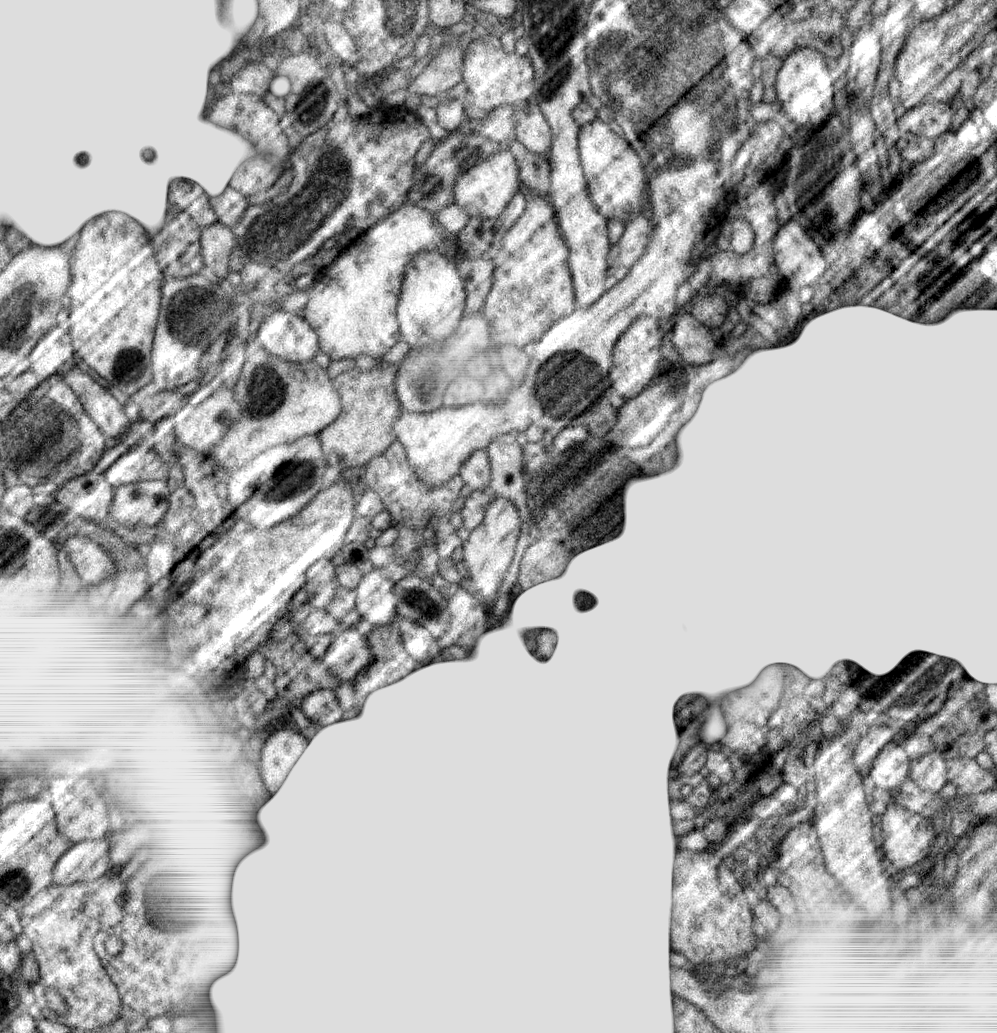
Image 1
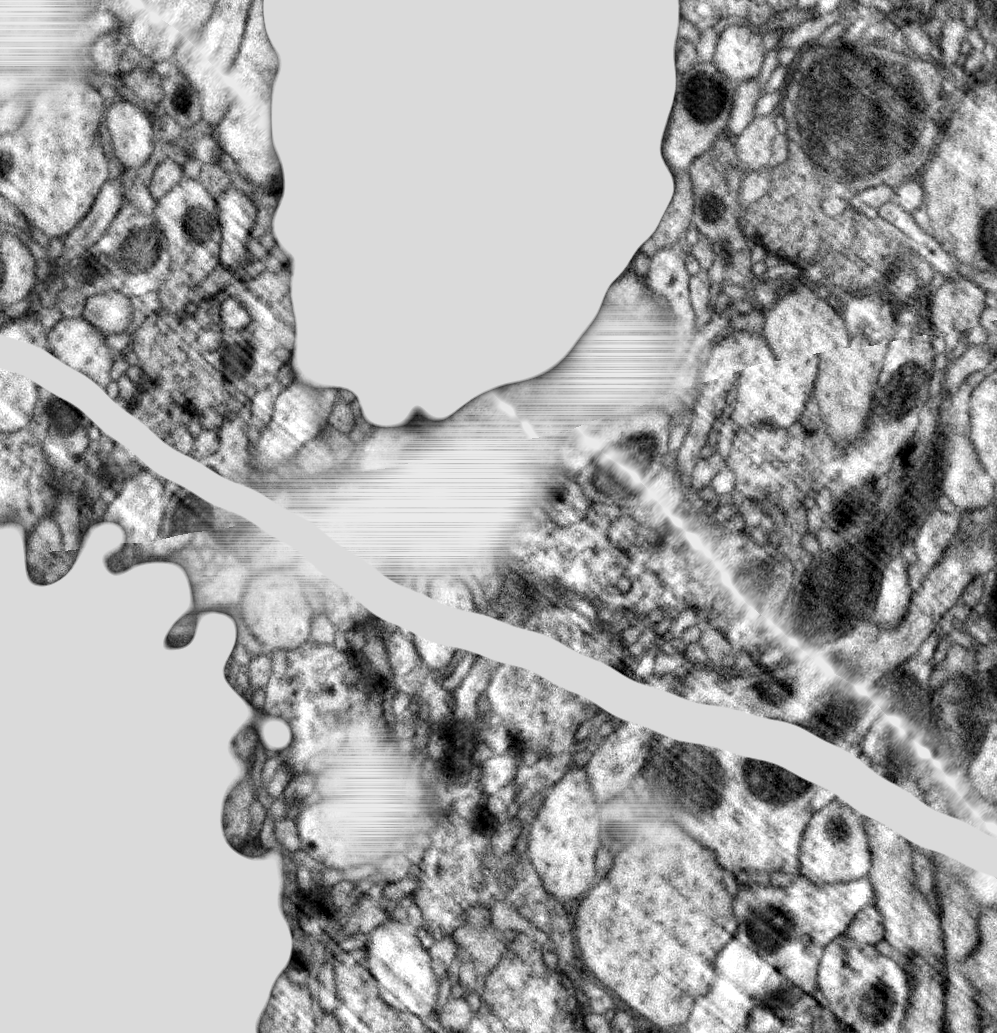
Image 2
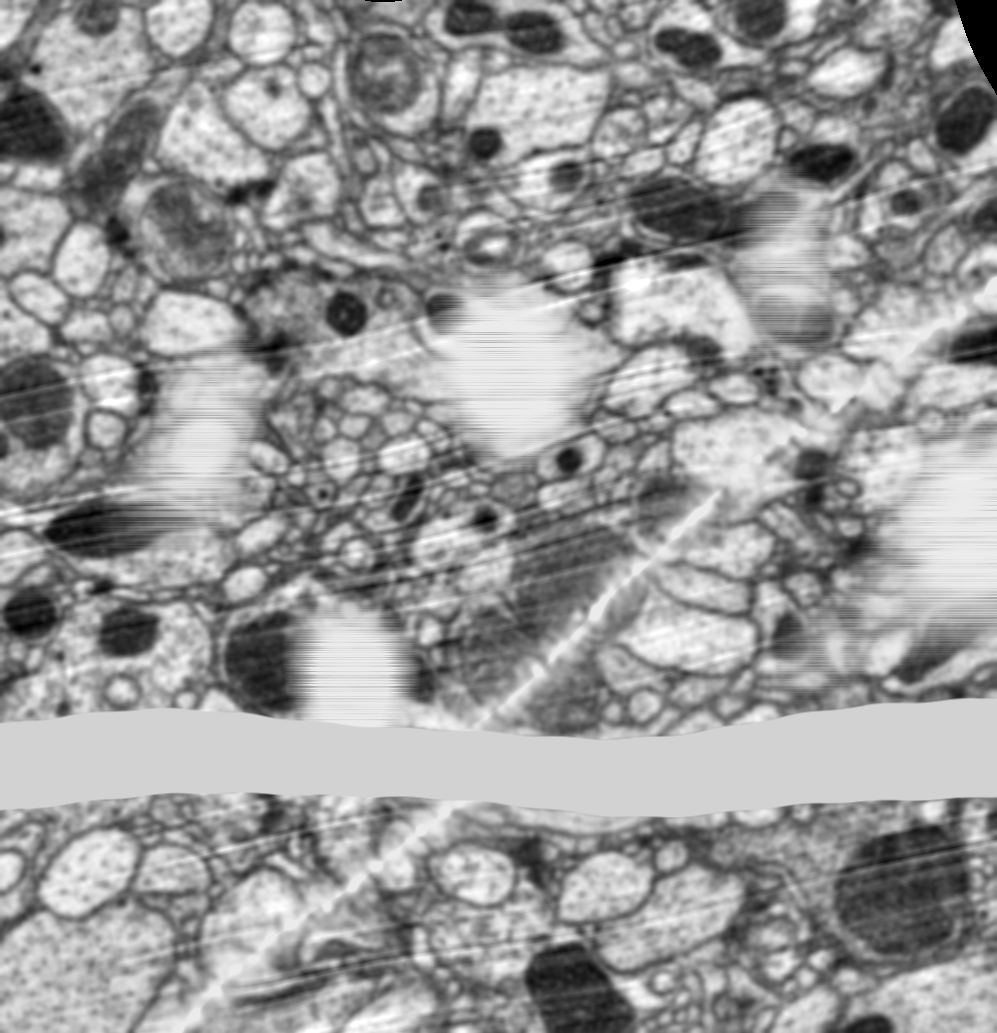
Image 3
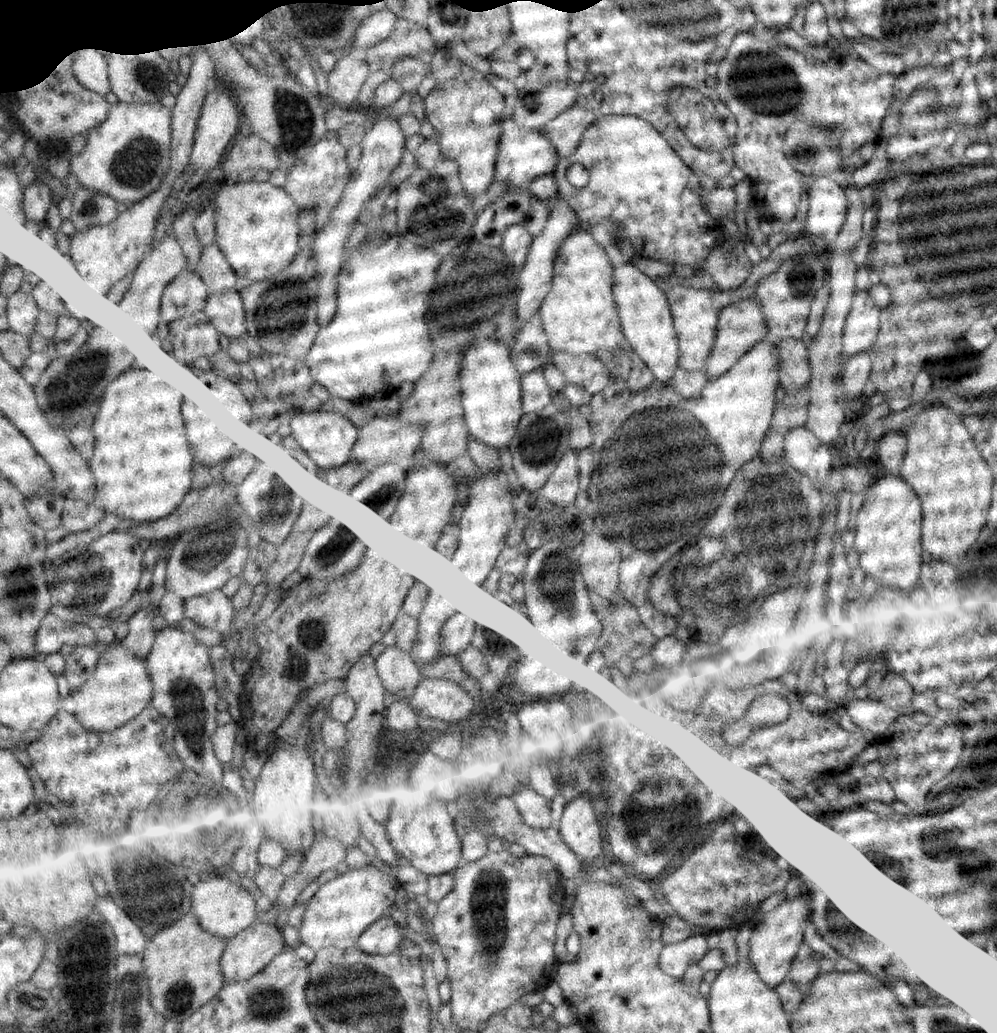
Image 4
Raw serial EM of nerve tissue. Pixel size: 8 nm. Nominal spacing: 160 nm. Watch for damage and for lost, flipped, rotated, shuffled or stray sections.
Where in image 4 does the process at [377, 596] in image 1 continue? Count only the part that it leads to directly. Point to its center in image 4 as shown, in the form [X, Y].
[456, 634]

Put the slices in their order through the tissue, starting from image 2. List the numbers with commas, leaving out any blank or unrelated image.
2, 4, 3, 1

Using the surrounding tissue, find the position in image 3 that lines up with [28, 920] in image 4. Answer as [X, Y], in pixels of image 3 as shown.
[39, 66]

